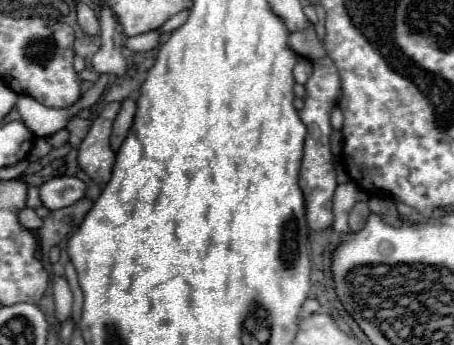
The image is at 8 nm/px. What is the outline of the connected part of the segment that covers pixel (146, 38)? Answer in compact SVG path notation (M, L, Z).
M154 30L154 32L140 34L140 36L132 36L126 40L126 44L128 44L128 50L132 52L146 52L158 46L158 38L160 38L160 32Z

